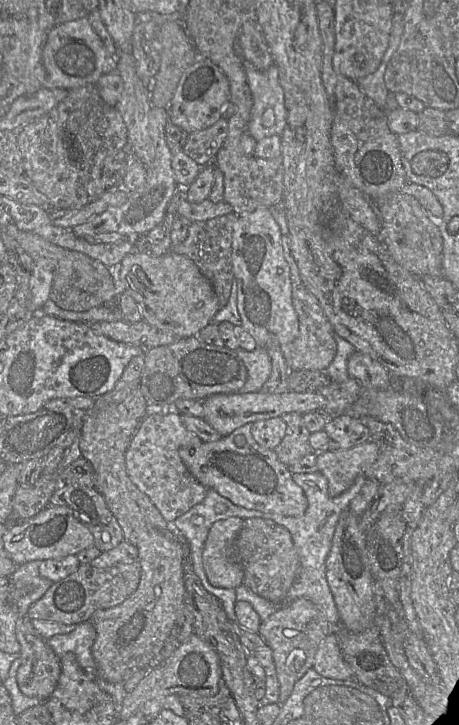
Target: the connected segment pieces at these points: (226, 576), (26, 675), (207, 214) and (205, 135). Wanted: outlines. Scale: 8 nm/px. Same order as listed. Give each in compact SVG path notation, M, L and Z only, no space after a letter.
M228 517L214 522L204 544L202 561L210 584L217 588L236 589L243 585L243 569L232 558L232 546L243 519Z
M28 614L23 618L24 632L31 644L31 655L17 670L17 686L27 697L46 700L55 689L60 676L60 658L33 627Z
M175 195L167 208L167 213L178 214L187 219L189 223L206 221L231 212L231 205L225 201L213 203L206 199L200 203L190 203L184 197L180 201L175 201Z
M221 117L212 126L188 134L183 152L200 167L204 167L214 161L227 133L228 120Z

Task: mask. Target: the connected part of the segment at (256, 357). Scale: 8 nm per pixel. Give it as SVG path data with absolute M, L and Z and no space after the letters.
M257 346L253 351L238 348L236 352L247 369L247 380L238 393L259 392L270 377L272 368L266 349Z

